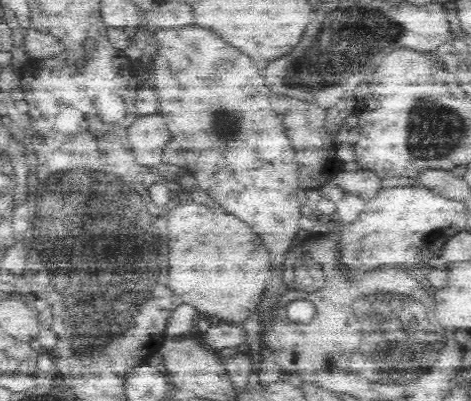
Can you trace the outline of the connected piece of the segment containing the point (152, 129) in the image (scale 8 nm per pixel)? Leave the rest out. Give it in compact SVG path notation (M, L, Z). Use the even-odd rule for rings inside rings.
M159 114L140 115L128 128L129 145L135 164L155 169L162 162L163 146L169 140L169 129Z

